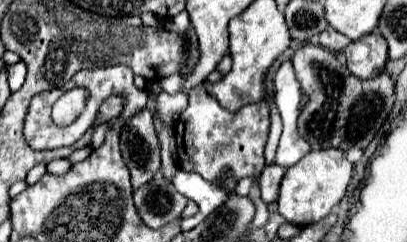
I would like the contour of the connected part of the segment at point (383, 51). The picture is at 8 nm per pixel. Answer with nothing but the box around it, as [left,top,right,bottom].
[345,33,387,79]

